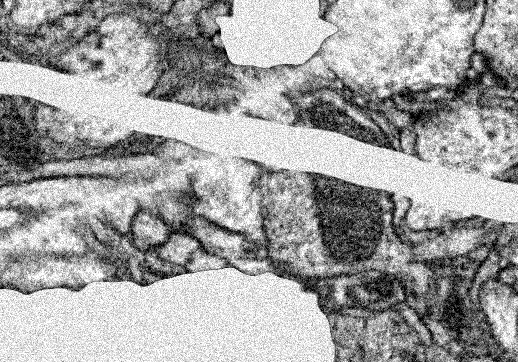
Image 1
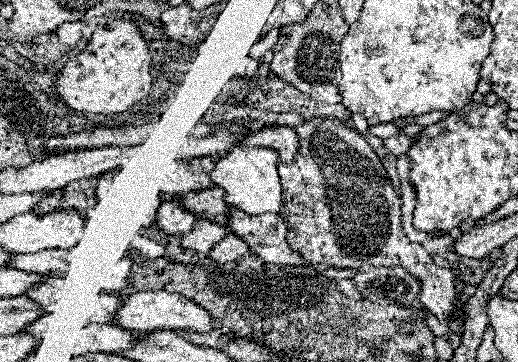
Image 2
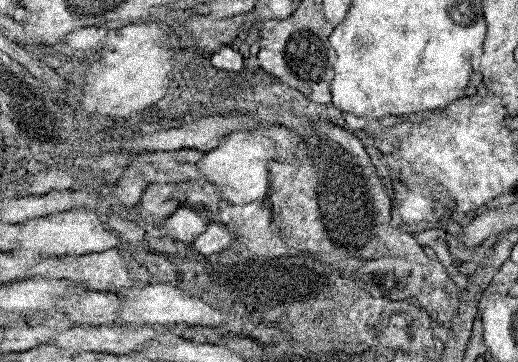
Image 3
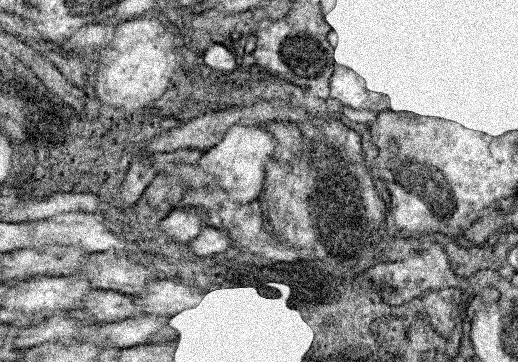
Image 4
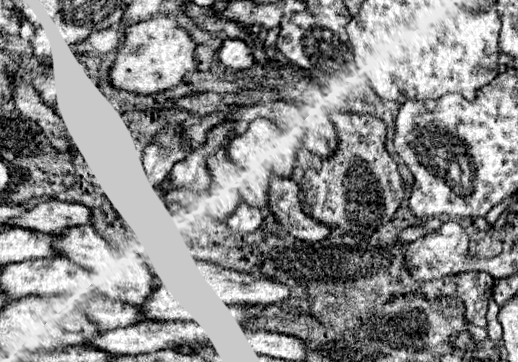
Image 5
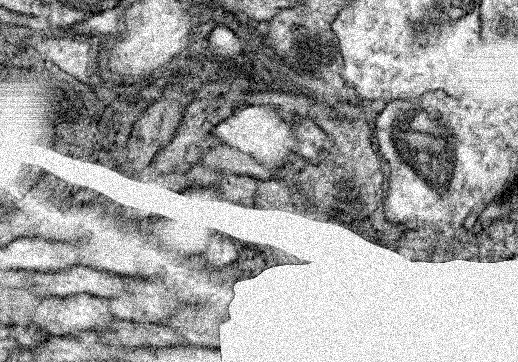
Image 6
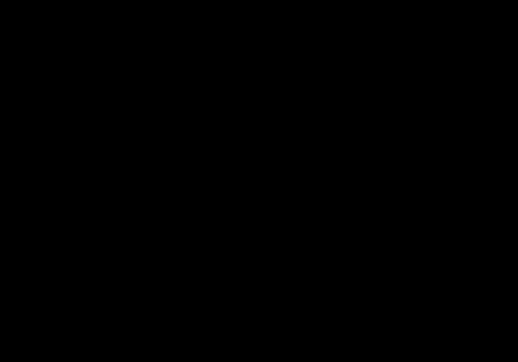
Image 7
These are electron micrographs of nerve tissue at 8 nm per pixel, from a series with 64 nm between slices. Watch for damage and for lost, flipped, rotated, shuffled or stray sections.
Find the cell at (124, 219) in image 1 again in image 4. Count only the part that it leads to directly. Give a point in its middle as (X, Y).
(140, 175)

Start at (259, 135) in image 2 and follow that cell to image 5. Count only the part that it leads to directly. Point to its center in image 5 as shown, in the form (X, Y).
(321, 138)

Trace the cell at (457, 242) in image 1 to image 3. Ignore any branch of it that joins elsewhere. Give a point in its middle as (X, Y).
(496, 222)

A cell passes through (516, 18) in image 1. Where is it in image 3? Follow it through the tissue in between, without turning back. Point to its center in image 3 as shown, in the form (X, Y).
(512, 12)

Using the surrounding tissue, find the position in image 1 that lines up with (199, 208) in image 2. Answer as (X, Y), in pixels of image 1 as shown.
(178, 221)

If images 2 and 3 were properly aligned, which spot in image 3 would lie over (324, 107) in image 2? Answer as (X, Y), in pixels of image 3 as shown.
(315, 106)

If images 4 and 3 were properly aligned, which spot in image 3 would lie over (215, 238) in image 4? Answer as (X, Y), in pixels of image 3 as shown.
(223, 234)

